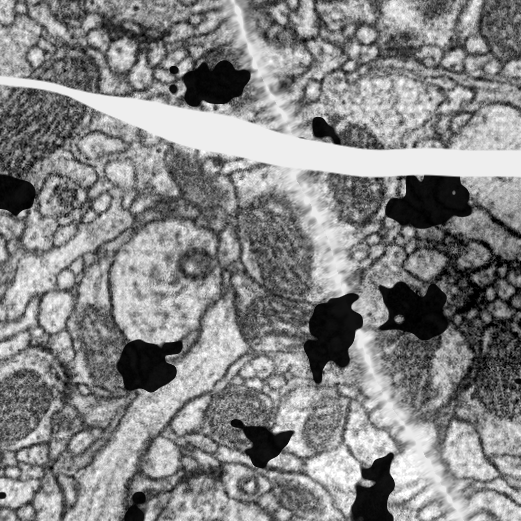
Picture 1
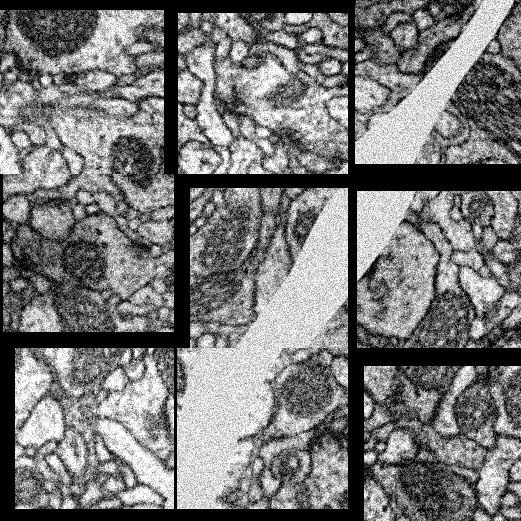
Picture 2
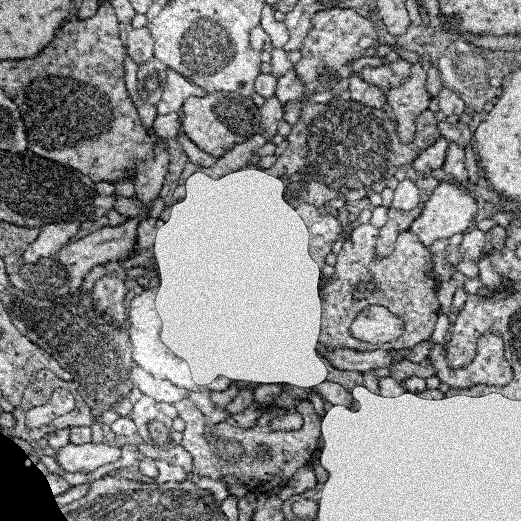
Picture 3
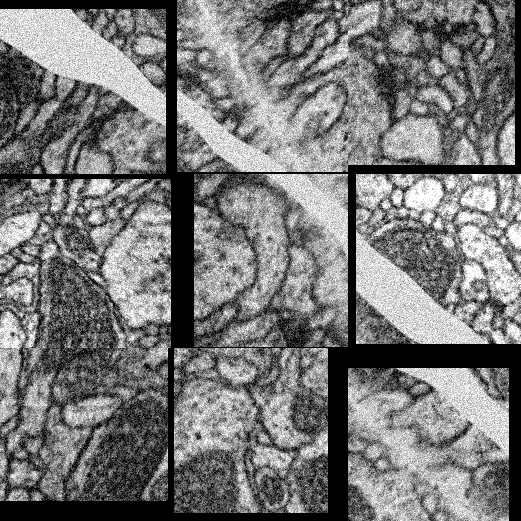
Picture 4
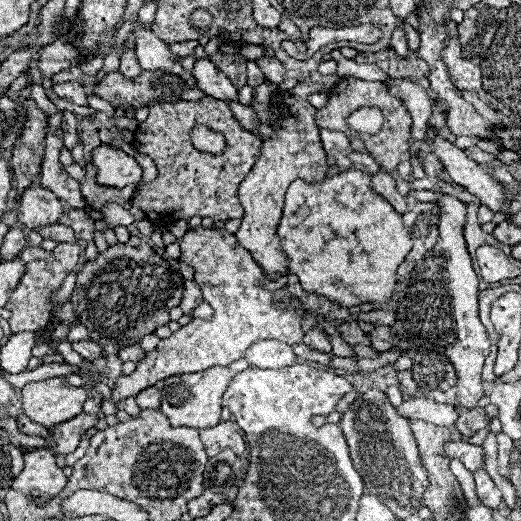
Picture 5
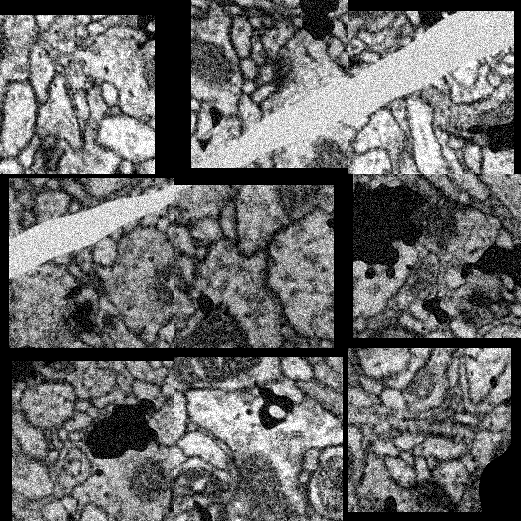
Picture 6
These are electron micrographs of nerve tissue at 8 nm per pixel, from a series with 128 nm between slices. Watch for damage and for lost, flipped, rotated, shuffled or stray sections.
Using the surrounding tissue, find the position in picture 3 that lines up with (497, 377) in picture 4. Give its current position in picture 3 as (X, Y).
(374, 14)

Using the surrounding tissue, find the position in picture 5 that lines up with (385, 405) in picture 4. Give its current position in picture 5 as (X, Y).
(98, 371)

